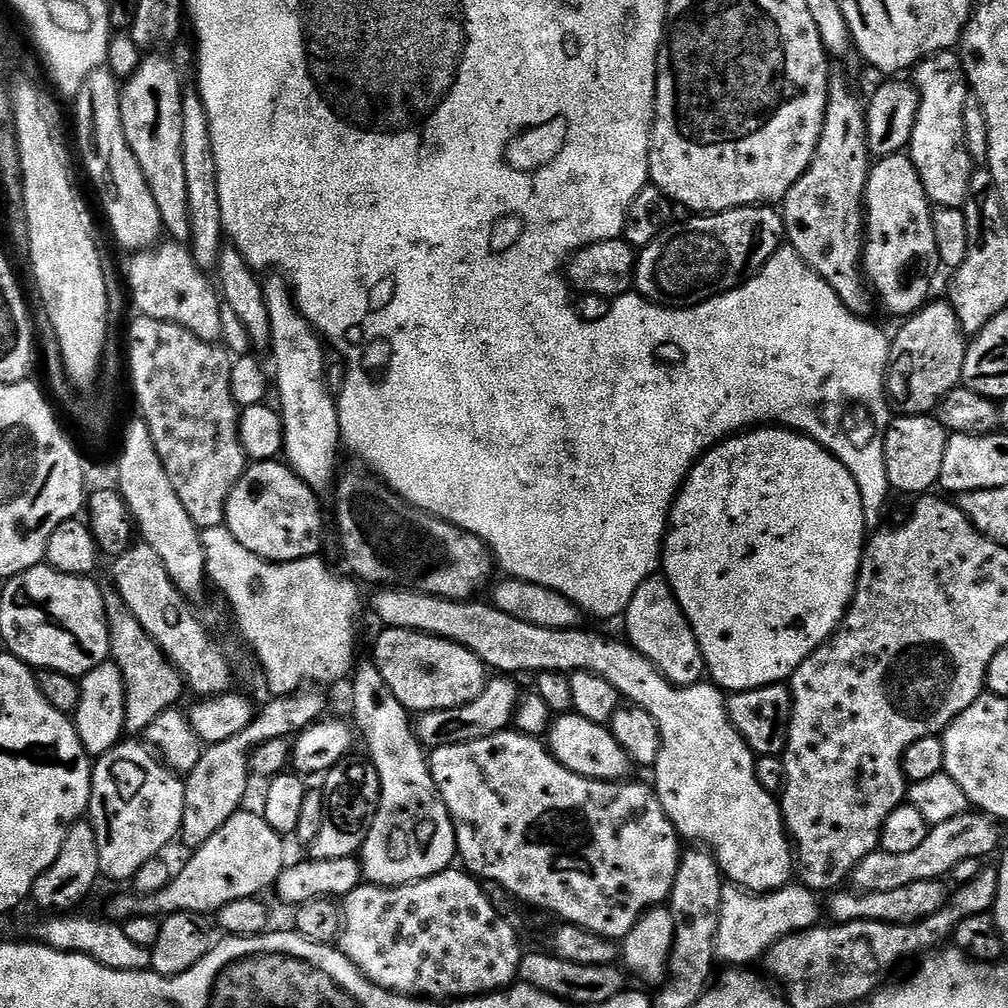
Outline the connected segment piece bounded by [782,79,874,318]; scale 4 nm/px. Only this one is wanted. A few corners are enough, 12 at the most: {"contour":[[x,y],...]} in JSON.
{"contour":[[828,86],[810,166],[782,201],[792,249],[855,316],[870,153],[866,108]]}

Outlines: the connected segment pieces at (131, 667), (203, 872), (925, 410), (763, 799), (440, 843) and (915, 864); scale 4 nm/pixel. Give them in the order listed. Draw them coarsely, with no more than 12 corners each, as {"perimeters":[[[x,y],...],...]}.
{"perimeters":[[[115,587],[103,589],[124,731],[142,734],[186,685]],[[235,812],[162,890],[111,919],[219,913],[286,867],[280,833]],[[947,299],[907,317],[888,346],[884,395],[935,413],[961,387],[966,337]],[[380,590],[381,625],[489,669],[589,672],[660,731],[657,798],[741,890],[793,850],[757,755],[711,682],[638,649],[491,603]],[[371,659],[350,676],[376,770],[363,879],[453,867],[456,828],[410,713]],[[972,810],[929,827],[907,854],[877,850],[851,874],[857,893],[947,877],[1000,840]]]}

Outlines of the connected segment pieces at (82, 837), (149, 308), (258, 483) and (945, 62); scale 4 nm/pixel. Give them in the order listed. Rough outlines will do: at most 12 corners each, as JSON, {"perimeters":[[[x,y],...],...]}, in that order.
{"perimeters":[[[77,822],[34,882],[44,914],[68,914],[100,879],[98,838]],[[180,242],[135,253],[132,304],[217,343],[222,297]],[[252,462],[224,511],[254,555],[320,552],[317,493],[287,463]],[[952,50],[914,69],[907,155],[929,201],[959,209],[974,167],[970,89]]]}

